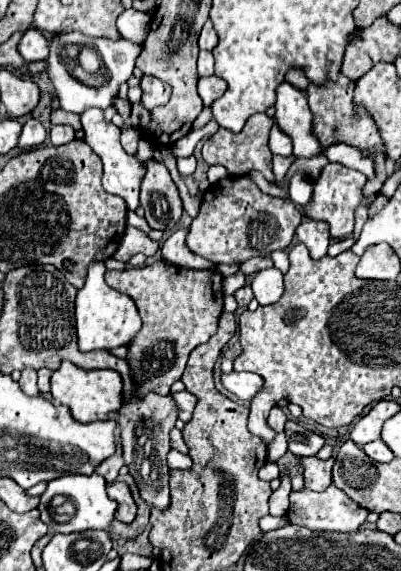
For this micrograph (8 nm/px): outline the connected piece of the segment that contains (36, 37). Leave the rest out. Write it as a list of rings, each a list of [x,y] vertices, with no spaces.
[[[31,27],[19,41],[19,53],[27,63],[43,61],[47,57],[47,39],[35,27]]]

